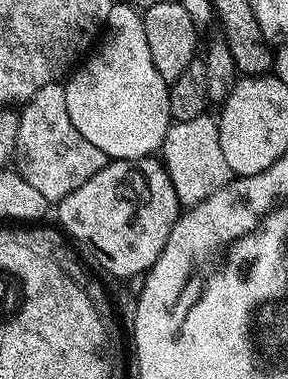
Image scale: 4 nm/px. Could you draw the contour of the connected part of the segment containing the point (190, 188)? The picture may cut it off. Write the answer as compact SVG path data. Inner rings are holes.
M204 114L194 120L170 123L162 135L161 162L175 188L178 205L184 209L198 206L234 177L222 154L220 125L210 116Z

